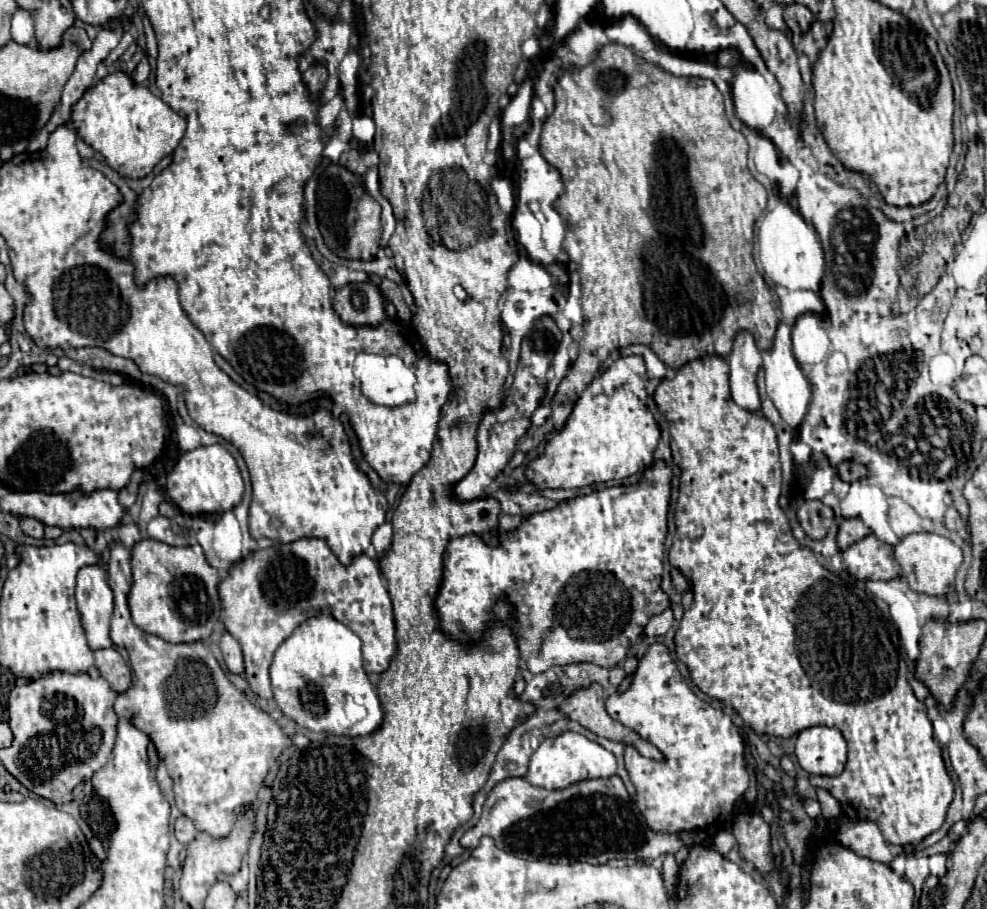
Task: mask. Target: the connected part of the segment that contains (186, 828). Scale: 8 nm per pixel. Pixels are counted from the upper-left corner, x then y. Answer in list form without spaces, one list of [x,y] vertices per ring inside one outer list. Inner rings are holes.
[[[179,816],[177,820],[175,820],[175,838],[181,842],[181,844],[189,844],[193,838],[195,838],[195,834],[197,834],[197,828],[191,824],[191,820],[187,820],[185,816]]]

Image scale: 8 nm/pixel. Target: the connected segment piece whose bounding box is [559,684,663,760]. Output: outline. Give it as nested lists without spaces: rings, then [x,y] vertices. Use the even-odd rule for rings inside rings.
[[[599,684],[579,688],[579,692],[573,692],[571,696],[567,696],[563,704],[559,704],[559,710],[563,710],[563,714],[569,720],[579,722],[583,728],[595,732],[597,736],[605,736],[609,740],[623,742],[623,744],[633,744],[647,758],[655,758],[655,760],[663,758],[655,746],[641,740],[635,732],[627,730],[619,722],[611,720],[611,716],[605,712],[603,688]]]

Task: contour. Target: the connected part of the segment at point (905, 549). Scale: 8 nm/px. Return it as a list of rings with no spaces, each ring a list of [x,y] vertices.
[[[915,532],[911,536],[901,538],[901,542],[895,546],[895,560],[899,562],[903,574],[907,576],[909,586],[915,592],[925,592],[925,594],[951,594],[953,592],[953,582],[955,582],[955,572],[963,562],[963,552],[953,540],[931,534],[931,532]]]

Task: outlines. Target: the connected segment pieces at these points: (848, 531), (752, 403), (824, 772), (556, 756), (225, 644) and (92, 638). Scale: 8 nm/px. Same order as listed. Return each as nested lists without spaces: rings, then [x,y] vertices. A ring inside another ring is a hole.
[[[845,518],[839,524],[839,534],[837,534],[837,544],[841,550],[847,550],[853,542],[859,542],[865,536],[865,526],[859,518]]]
[[[739,332],[733,344],[733,350],[729,354],[729,366],[731,366],[731,396],[733,400],[749,410],[757,412],[761,408],[759,394],[757,394],[757,372],[761,368],[761,352],[755,346],[755,340],[749,332]]]
[[[815,726],[797,736],[799,766],[815,776],[839,776],[847,762],[847,742],[837,728]]]
[[[565,732],[557,738],[547,738],[537,752],[531,756],[529,762],[529,772],[527,772],[527,780],[535,786],[547,788],[547,790],[563,790],[579,780],[587,780],[587,778],[609,778],[613,776],[617,770],[617,758],[605,750],[603,746],[599,746],[597,742],[587,740],[581,734],[575,732]]]
[[[223,634],[221,636],[221,642],[219,642],[219,648],[223,652],[223,658],[227,662],[227,668],[231,674],[243,674],[245,672],[245,666],[243,666],[243,652],[237,644],[235,638],[231,638],[231,634]]]
[[[101,564],[85,566],[77,574],[77,608],[91,650],[111,648],[109,620],[113,614],[113,592]]]

